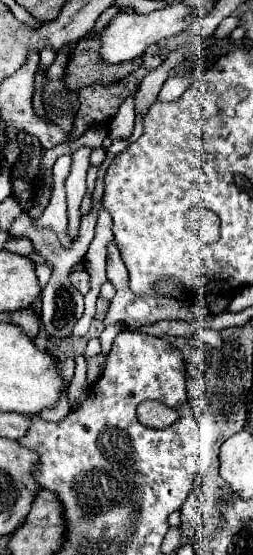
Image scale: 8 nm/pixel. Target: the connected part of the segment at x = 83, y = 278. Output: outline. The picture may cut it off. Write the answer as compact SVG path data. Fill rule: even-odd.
M71 272L69 280L71 280L71 286L77 288L81 294L89 292L89 274L87 272Z

